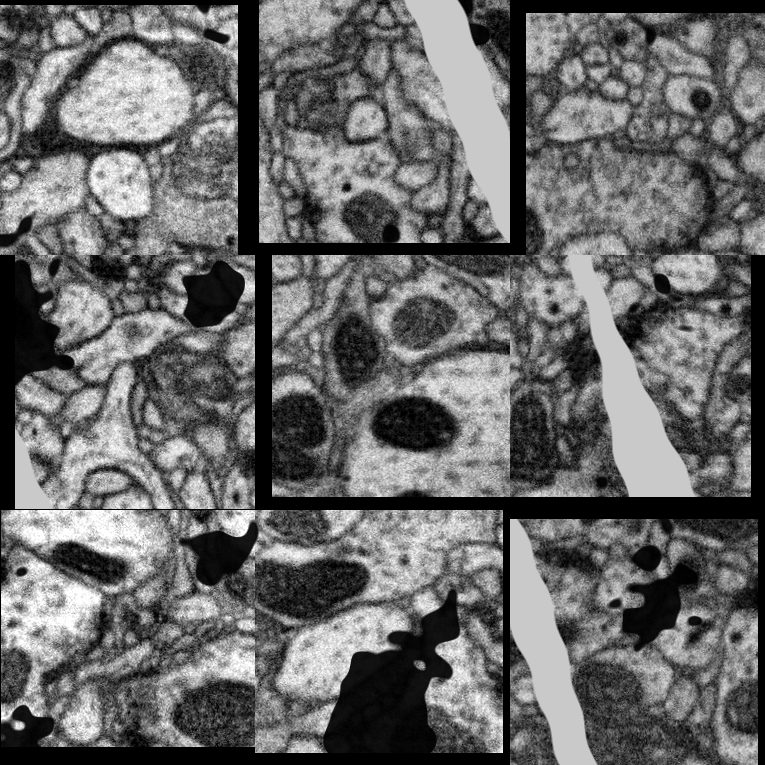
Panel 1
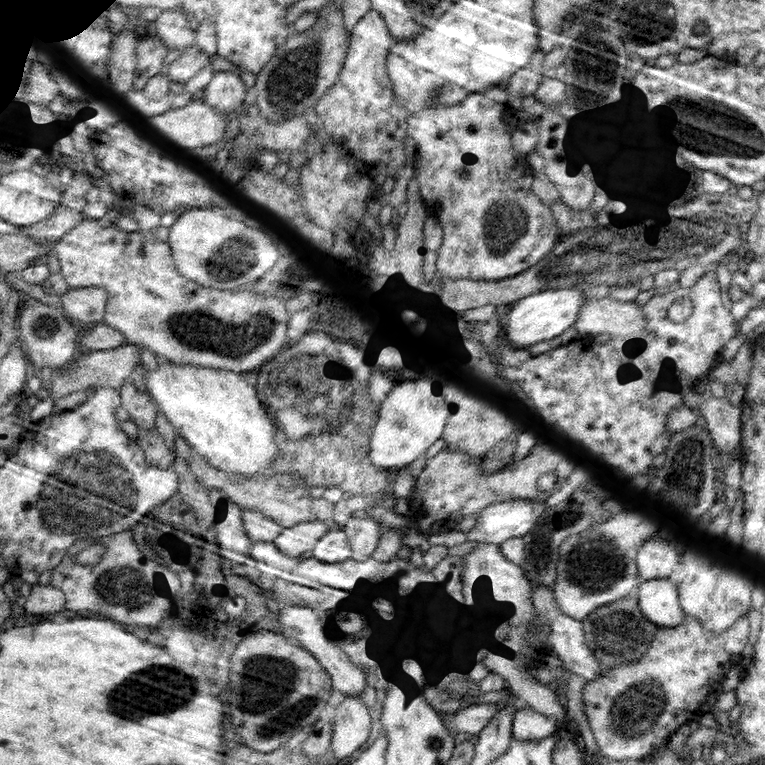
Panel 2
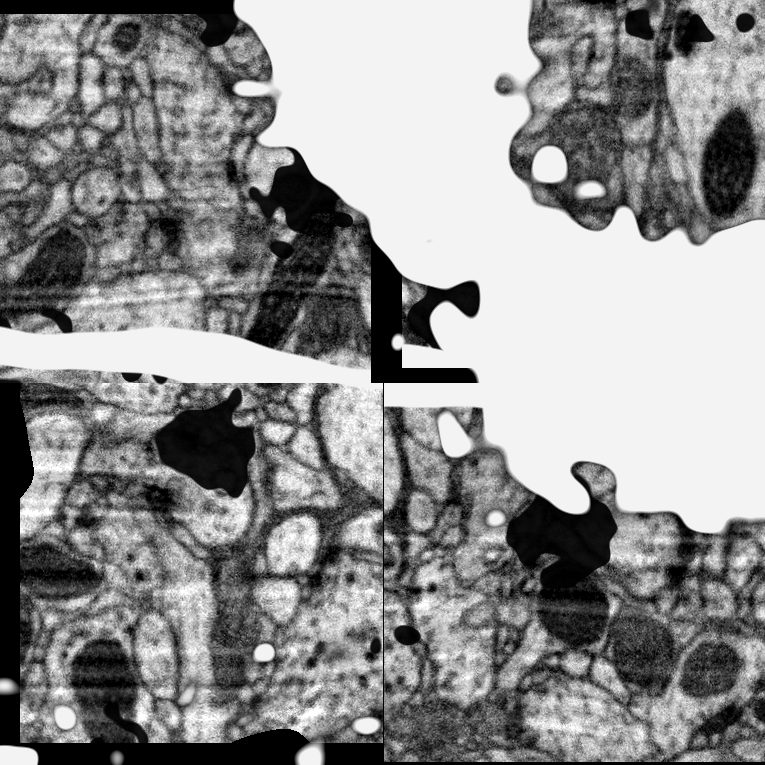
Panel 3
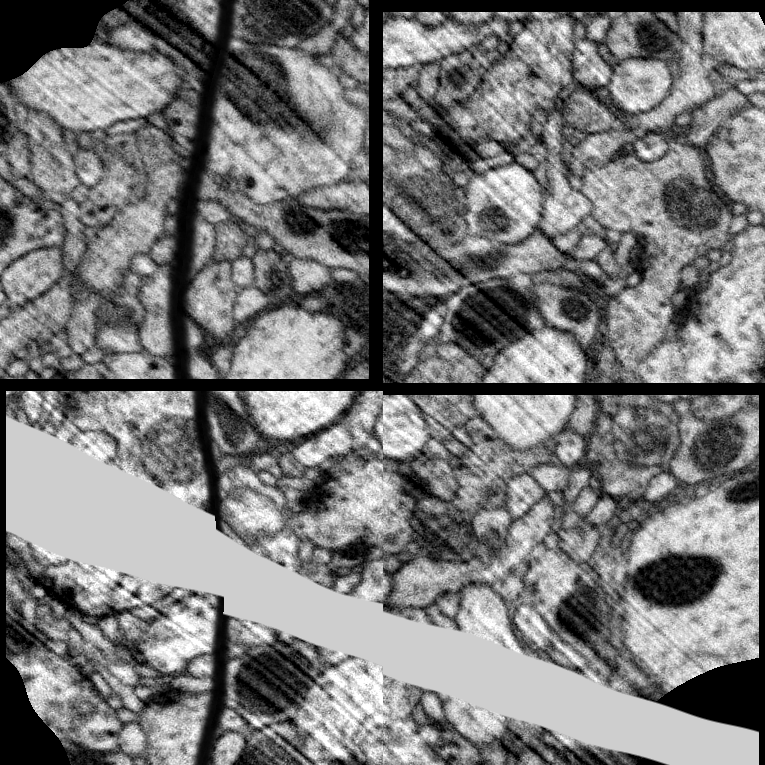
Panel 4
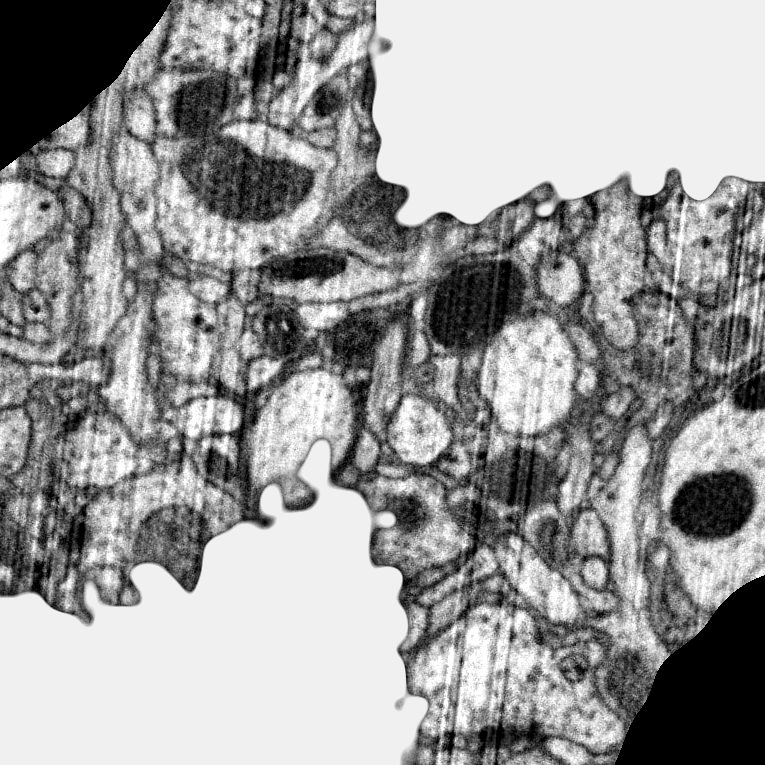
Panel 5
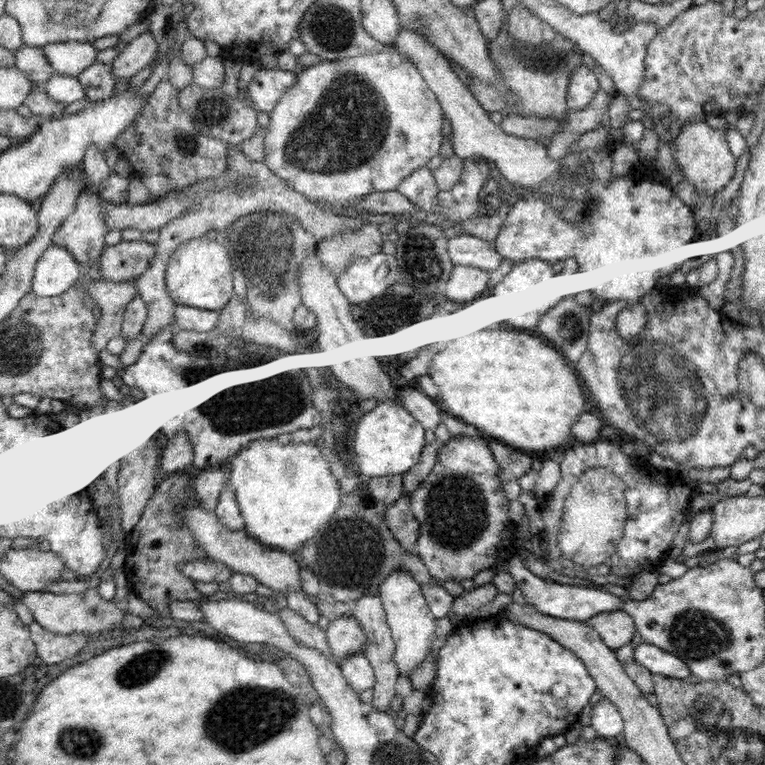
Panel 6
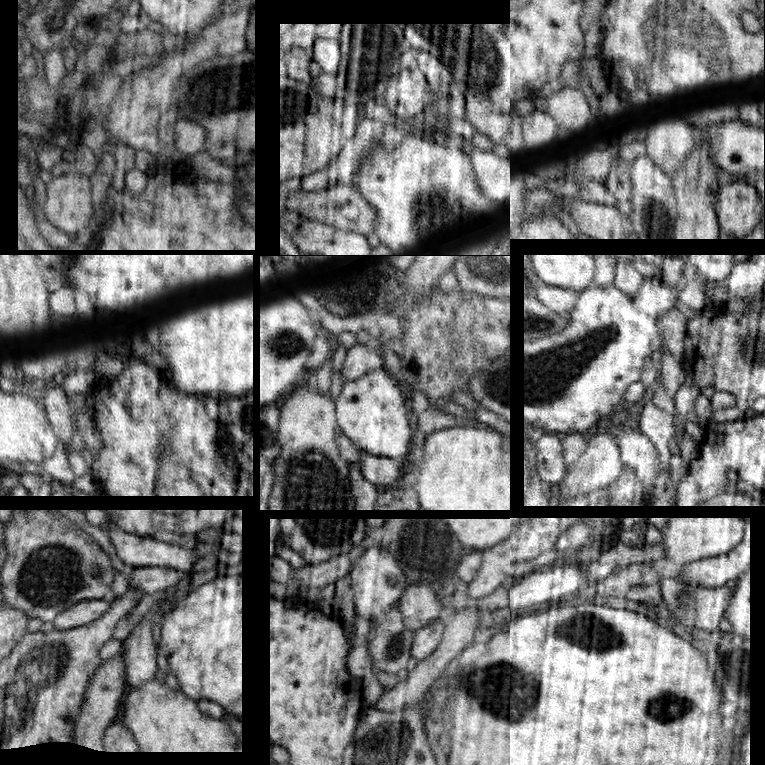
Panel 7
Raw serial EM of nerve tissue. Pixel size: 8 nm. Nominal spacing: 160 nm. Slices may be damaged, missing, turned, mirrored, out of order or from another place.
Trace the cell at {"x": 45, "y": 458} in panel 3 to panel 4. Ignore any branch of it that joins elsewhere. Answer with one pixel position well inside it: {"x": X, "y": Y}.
{"x": 86, "y": 88}

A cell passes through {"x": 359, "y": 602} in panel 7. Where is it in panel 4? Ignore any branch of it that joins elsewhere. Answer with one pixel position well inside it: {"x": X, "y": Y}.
{"x": 482, "y": 619}

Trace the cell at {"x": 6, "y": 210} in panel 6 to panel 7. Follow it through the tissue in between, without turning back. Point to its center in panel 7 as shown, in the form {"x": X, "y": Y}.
{"x": 736, "y": 210}

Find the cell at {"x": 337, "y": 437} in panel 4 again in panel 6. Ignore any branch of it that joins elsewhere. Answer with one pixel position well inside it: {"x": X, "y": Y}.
{"x": 426, "y": 411}

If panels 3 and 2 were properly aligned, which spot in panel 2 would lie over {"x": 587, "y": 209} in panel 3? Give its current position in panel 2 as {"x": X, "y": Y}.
{"x": 227, "y": 547}

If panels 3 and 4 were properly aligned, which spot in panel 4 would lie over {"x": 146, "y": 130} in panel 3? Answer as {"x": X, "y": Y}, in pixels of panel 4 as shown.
{"x": 471, "y": 57}

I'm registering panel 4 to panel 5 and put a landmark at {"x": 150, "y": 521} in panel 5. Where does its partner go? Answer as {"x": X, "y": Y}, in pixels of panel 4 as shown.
{"x": 158, "y": 416}

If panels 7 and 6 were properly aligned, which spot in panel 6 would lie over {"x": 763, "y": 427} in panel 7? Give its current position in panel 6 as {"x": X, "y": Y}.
{"x": 0, "y": 424}

